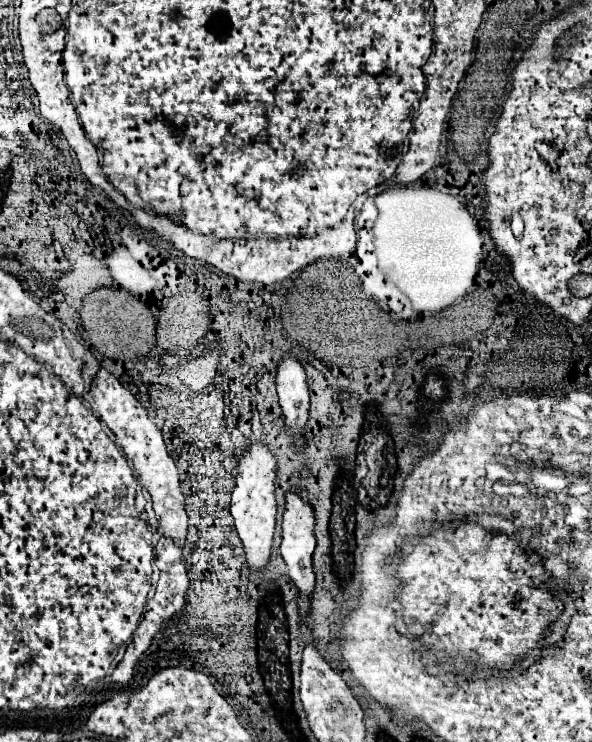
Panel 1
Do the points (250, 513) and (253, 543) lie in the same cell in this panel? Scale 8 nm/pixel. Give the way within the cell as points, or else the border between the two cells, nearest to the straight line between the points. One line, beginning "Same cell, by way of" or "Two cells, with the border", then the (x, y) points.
Same cell, by way of (252, 528)

